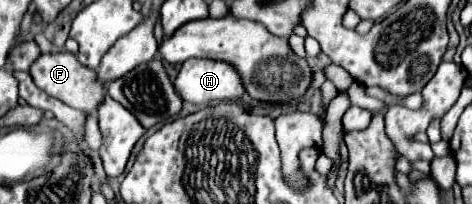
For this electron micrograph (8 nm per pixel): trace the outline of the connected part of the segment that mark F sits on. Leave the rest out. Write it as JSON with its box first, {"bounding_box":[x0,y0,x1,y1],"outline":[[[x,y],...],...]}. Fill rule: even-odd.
{"bounding_box":[29,52,103,112],"outline":[[[49,52],[49,54],[41,54],[39,60],[35,60],[35,64],[31,64],[29,74],[33,76],[35,84],[45,90],[49,96],[59,98],[61,102],[65,102],[71,108],[77,108],[81,112],[95,112],[99,102],[103,100],[103,84],[97,82],[97,72],[79,64],[79,60],[75,58],[75,54],[69,52]]]}

